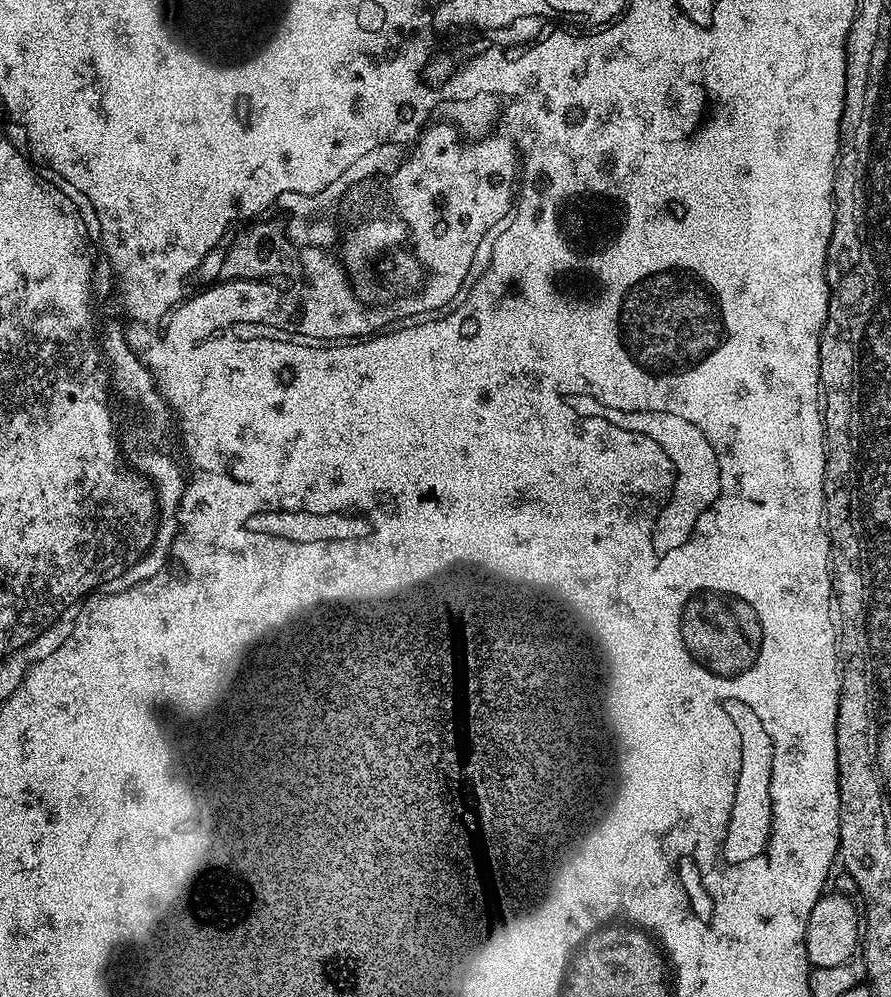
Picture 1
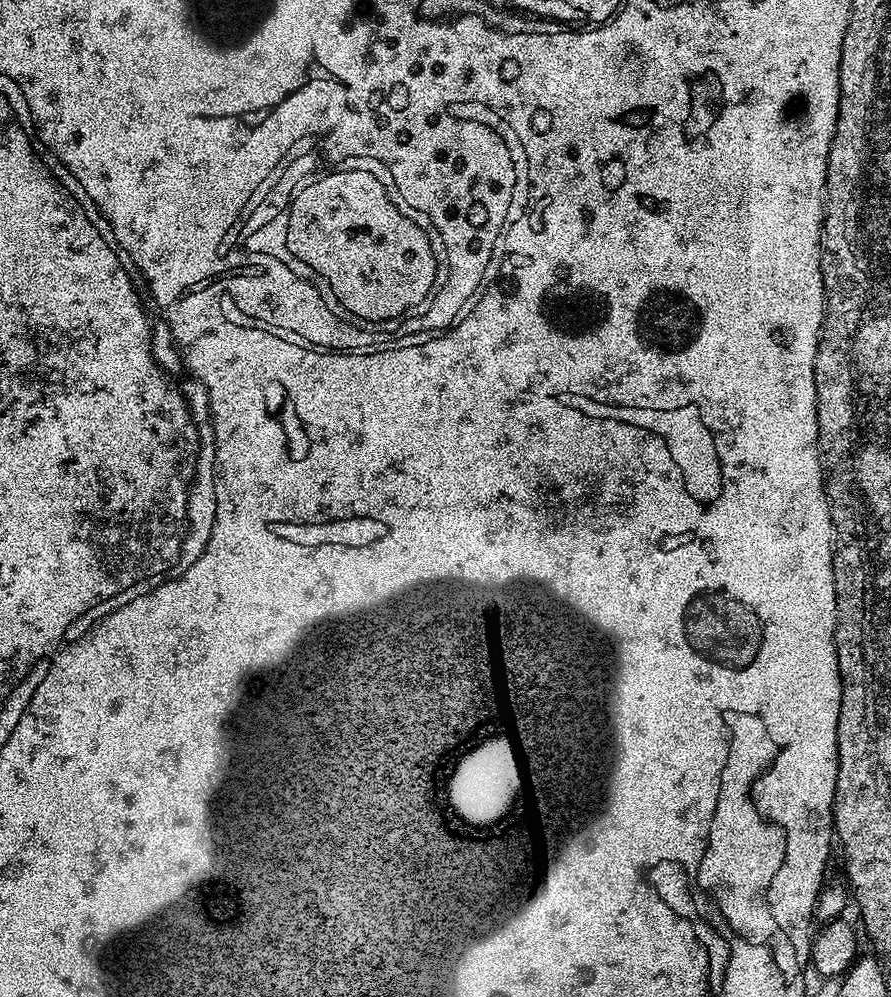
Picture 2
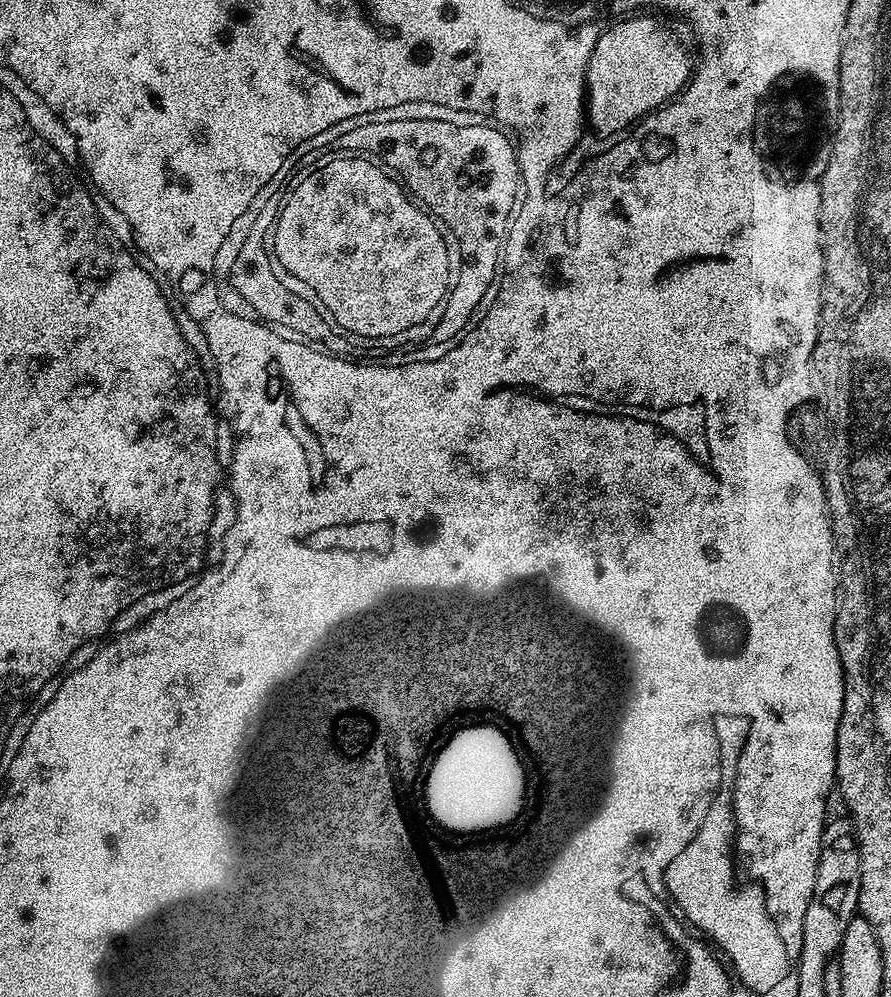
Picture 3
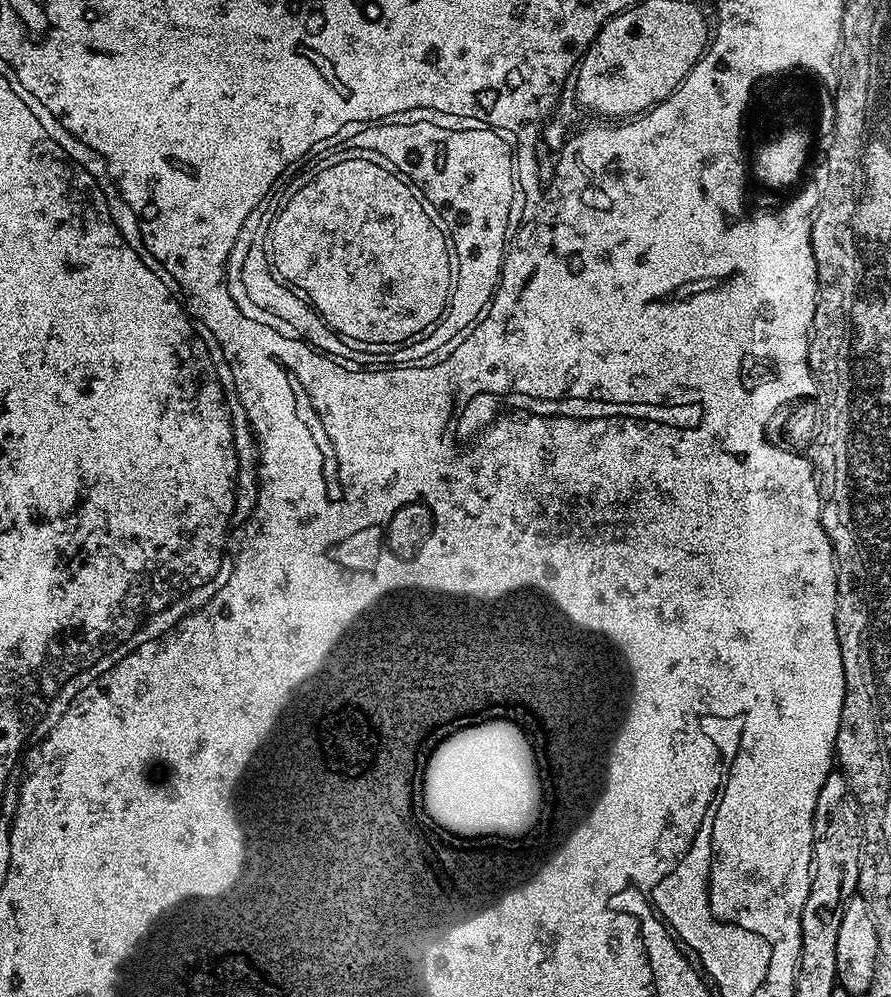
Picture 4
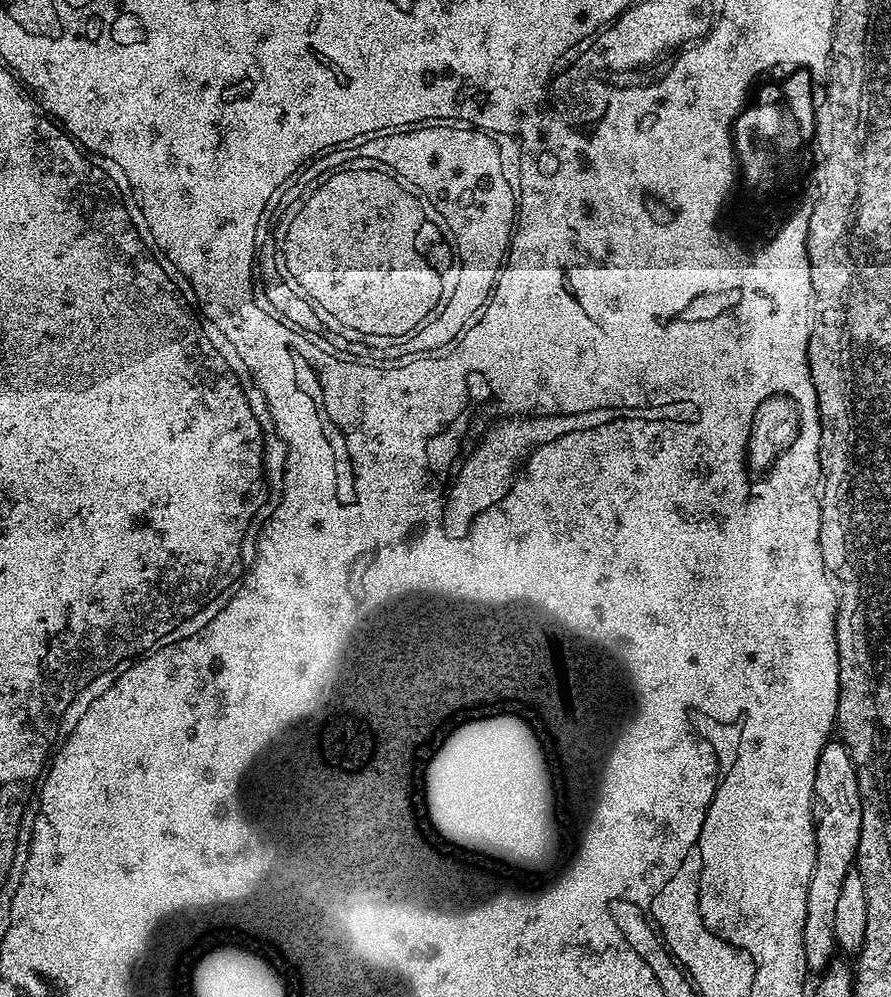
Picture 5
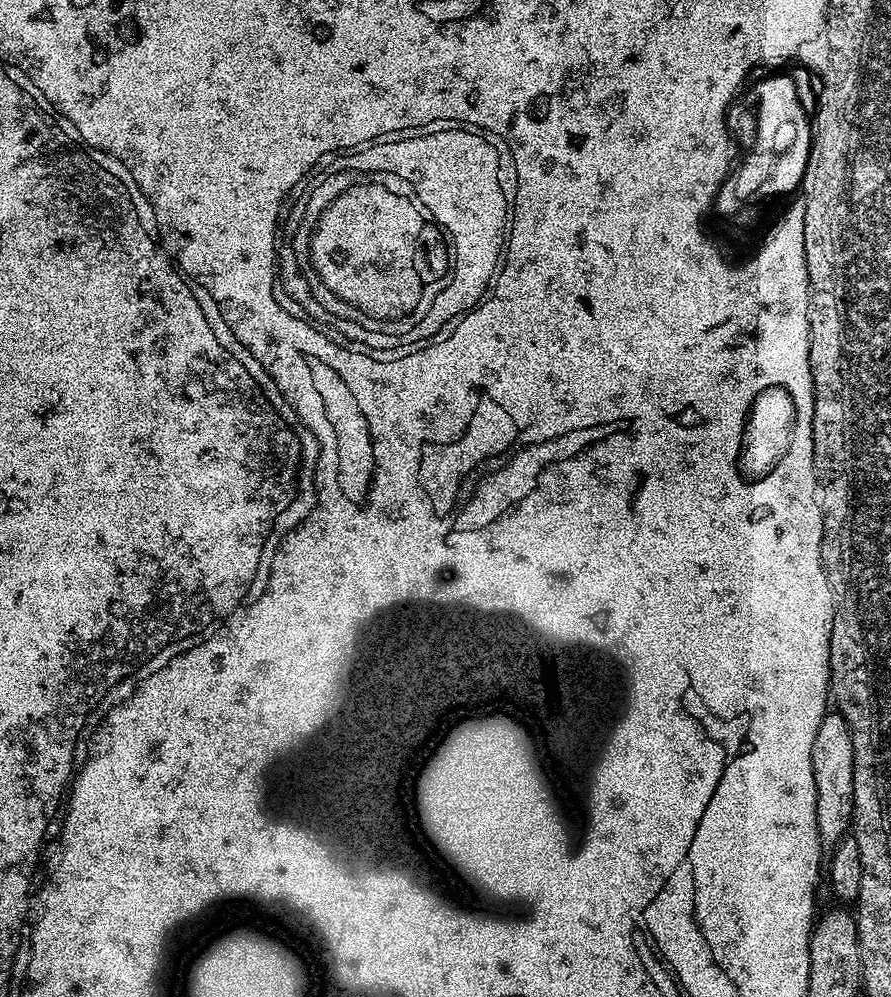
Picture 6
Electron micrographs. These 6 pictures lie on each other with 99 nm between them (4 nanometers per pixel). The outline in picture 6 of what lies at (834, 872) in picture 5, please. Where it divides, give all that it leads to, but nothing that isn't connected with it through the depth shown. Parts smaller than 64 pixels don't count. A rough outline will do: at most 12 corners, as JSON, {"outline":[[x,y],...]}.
{"outline":[[824,715],[812,769],[820,843],[849,835],[854,742],[846,718]]}

